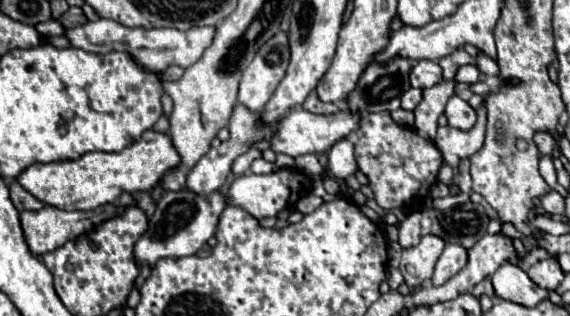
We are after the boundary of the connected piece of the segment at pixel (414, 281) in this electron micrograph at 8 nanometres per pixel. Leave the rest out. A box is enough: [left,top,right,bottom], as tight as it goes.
[399,234,445,288]

